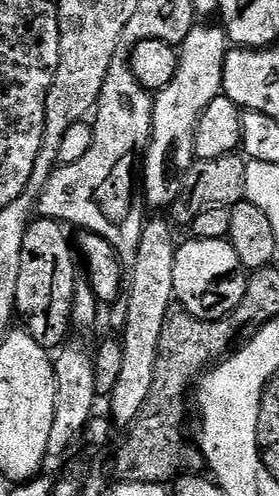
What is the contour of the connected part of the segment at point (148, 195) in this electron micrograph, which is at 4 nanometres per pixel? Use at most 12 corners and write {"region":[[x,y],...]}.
{"region":[[198,22],[153,100],[144,202],[172,208],[231,44]]}

